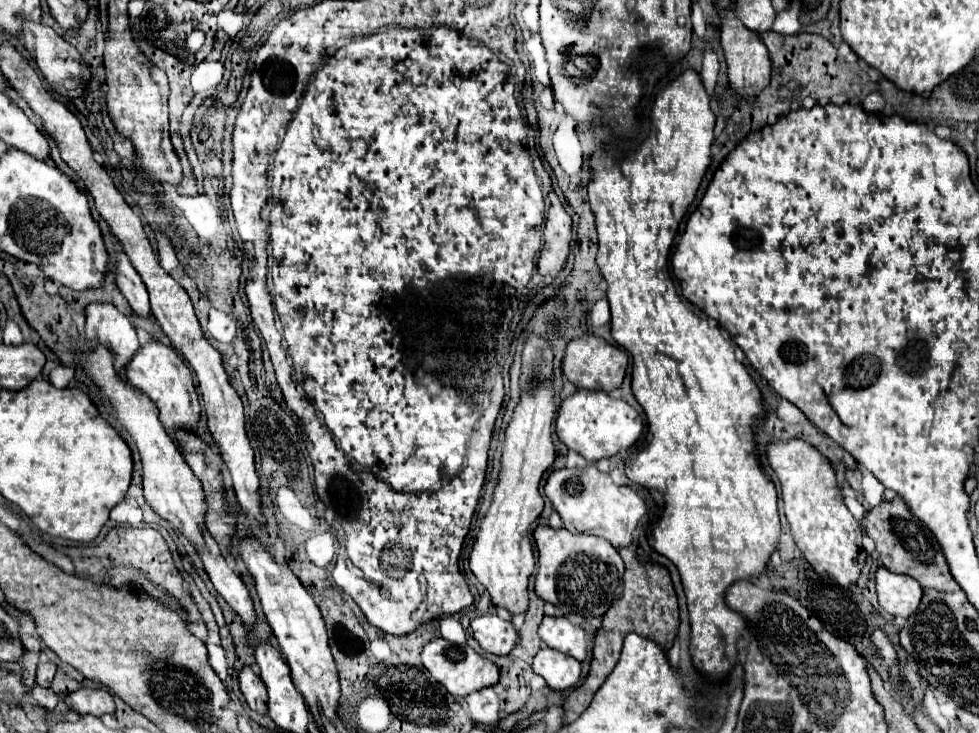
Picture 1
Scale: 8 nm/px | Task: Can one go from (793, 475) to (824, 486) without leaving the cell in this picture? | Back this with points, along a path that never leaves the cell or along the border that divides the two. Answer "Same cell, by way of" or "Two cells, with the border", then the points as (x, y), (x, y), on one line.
Same cell, by way of (808, 480)

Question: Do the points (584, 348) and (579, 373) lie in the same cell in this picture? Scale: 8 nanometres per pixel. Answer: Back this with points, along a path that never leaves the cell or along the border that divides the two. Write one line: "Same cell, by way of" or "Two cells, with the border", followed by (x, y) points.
Same cell, by way of (578, 361)

